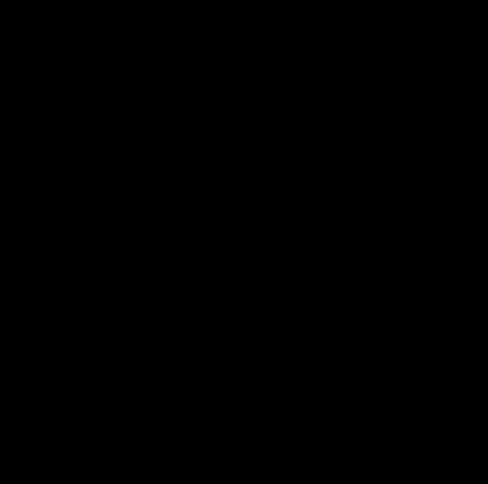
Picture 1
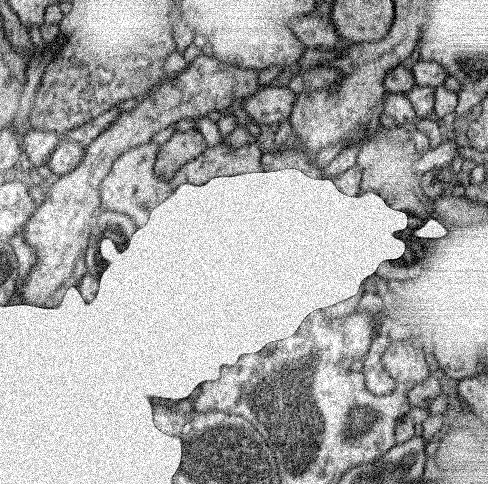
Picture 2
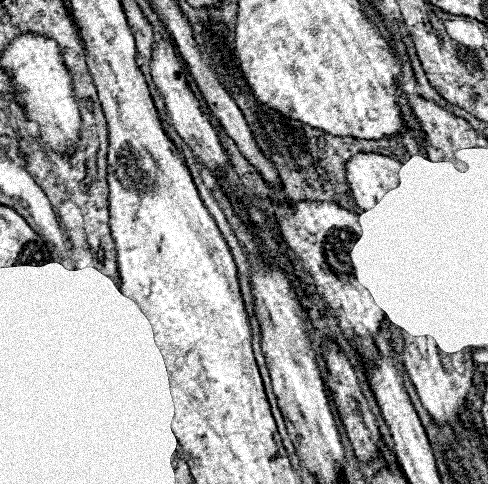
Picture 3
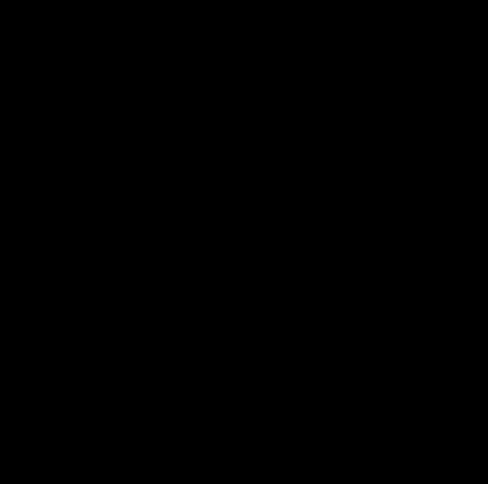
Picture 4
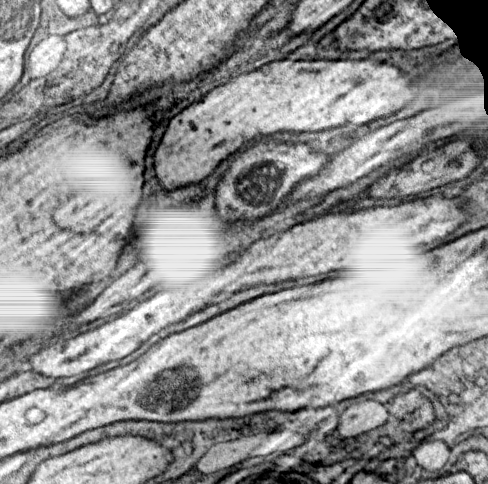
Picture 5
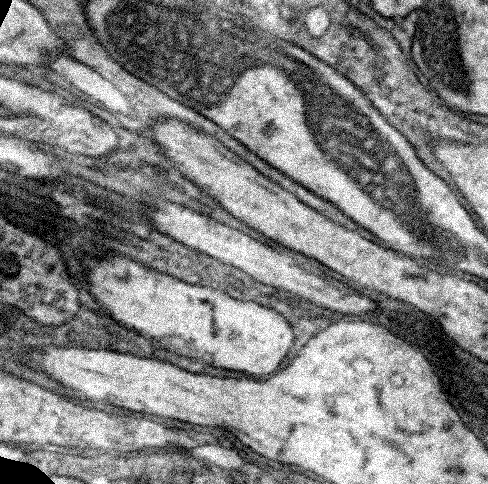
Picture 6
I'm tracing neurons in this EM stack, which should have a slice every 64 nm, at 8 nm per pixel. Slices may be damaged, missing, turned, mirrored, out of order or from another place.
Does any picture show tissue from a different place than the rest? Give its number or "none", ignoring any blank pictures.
2

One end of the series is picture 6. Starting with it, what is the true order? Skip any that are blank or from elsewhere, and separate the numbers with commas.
6, 5, 3

